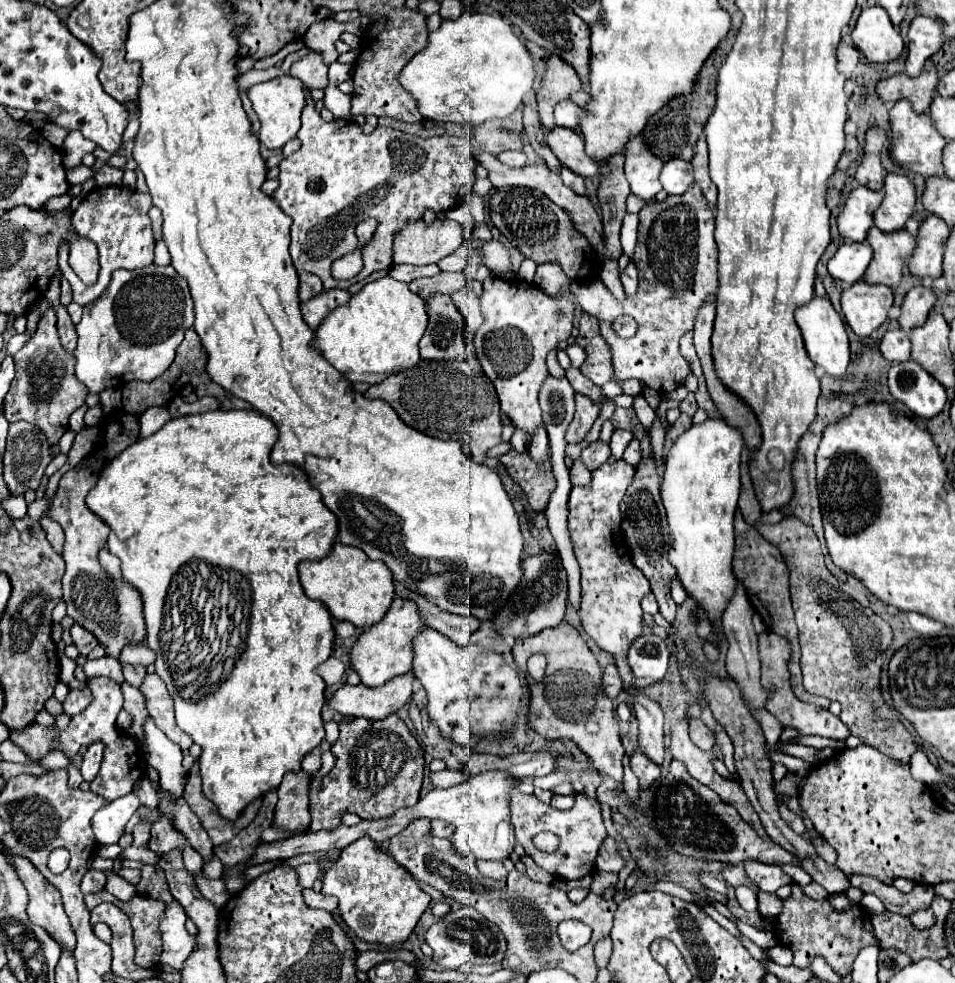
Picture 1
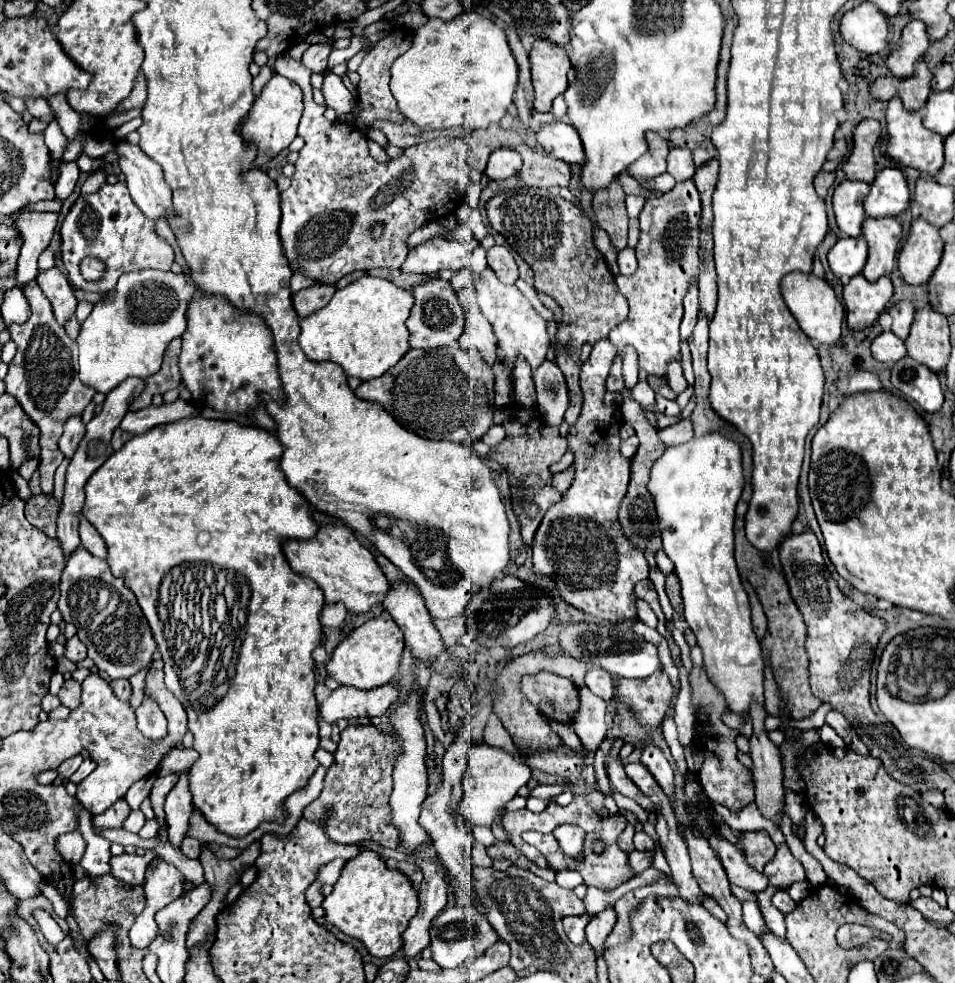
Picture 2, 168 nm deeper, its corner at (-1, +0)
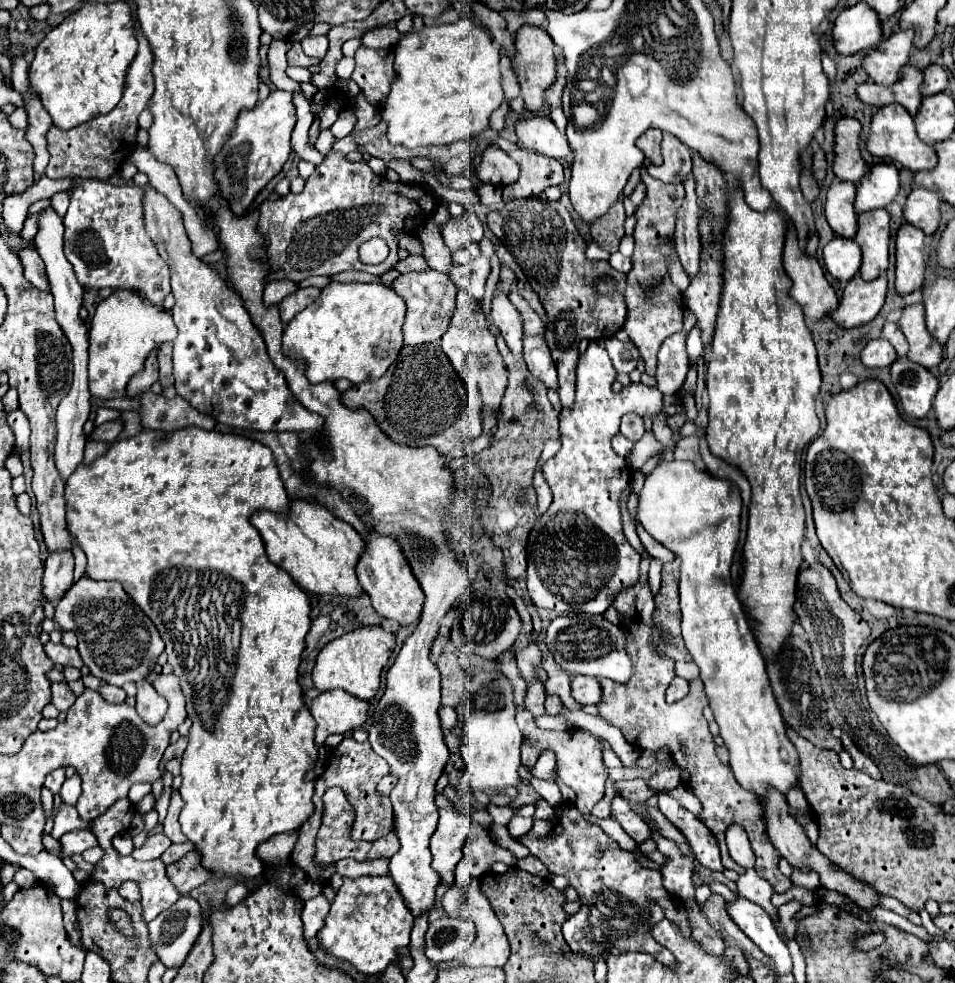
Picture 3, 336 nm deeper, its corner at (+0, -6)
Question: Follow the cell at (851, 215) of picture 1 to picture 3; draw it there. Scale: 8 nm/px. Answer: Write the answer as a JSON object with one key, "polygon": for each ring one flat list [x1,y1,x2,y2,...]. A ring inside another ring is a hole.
{"polygon":[[833,181,827,189,825,217,835,235,853,239,857,233,857,213,853,209,857,187,845,181]]}

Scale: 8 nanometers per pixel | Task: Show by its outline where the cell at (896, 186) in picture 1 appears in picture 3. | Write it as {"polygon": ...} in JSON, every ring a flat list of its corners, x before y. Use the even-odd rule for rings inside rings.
{"polygon":[[879,163,873,165,871,171,859,181,855,211,865,213,879,207,887,207,899,191,899,175,895,165]]}

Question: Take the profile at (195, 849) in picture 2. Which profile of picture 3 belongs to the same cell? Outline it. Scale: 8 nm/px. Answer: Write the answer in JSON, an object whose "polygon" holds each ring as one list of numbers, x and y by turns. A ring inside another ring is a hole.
{"polygon":[[185,841,185,843,177,843,177,845,171,845,171,847,161,855,161,861,163,861,165,865,171,865,171,863,179,861,183,855,187,855,191,849,193,849,193,847,191,847,189,841]]}

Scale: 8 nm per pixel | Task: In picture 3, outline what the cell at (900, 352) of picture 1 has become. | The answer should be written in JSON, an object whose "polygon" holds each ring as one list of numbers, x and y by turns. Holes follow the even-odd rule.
{"polygon":[[873,339,861,351,861,361,865,367,889,367,897,359,895,349,885,339]]}

